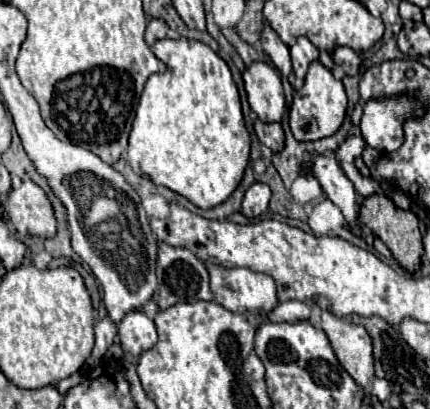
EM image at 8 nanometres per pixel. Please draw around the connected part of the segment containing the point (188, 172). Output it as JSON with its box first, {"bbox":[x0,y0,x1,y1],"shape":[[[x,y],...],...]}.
{"bbox":[129,38,249,208],"shape":[[[163,38],[151,46],[153,54],[167,66],[163,74],[151,74],[141,94],[133,128],[129,134],[129,164],[155,184],[185,196],[199,208],[215,208],[239,186],[249,162],[249,132],[241,116],[241,102],[231,70],[209,46],[189,38]]]}

